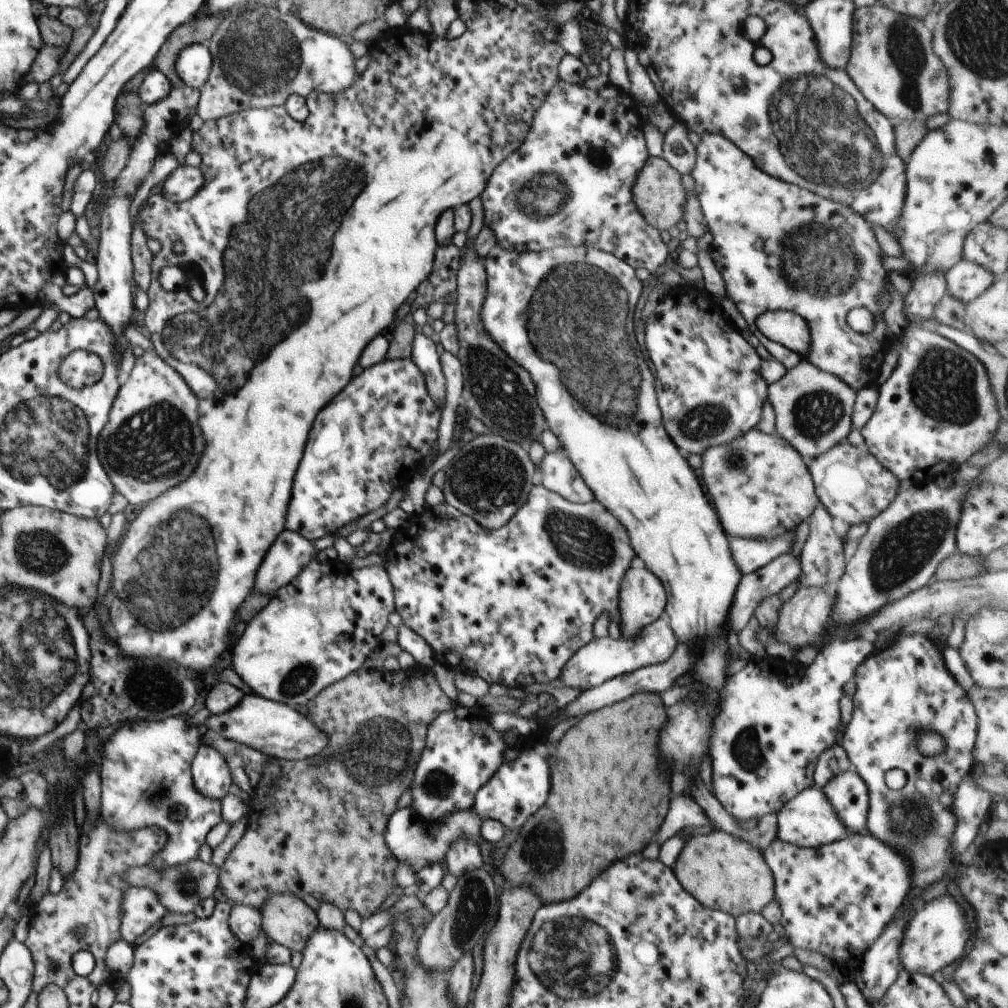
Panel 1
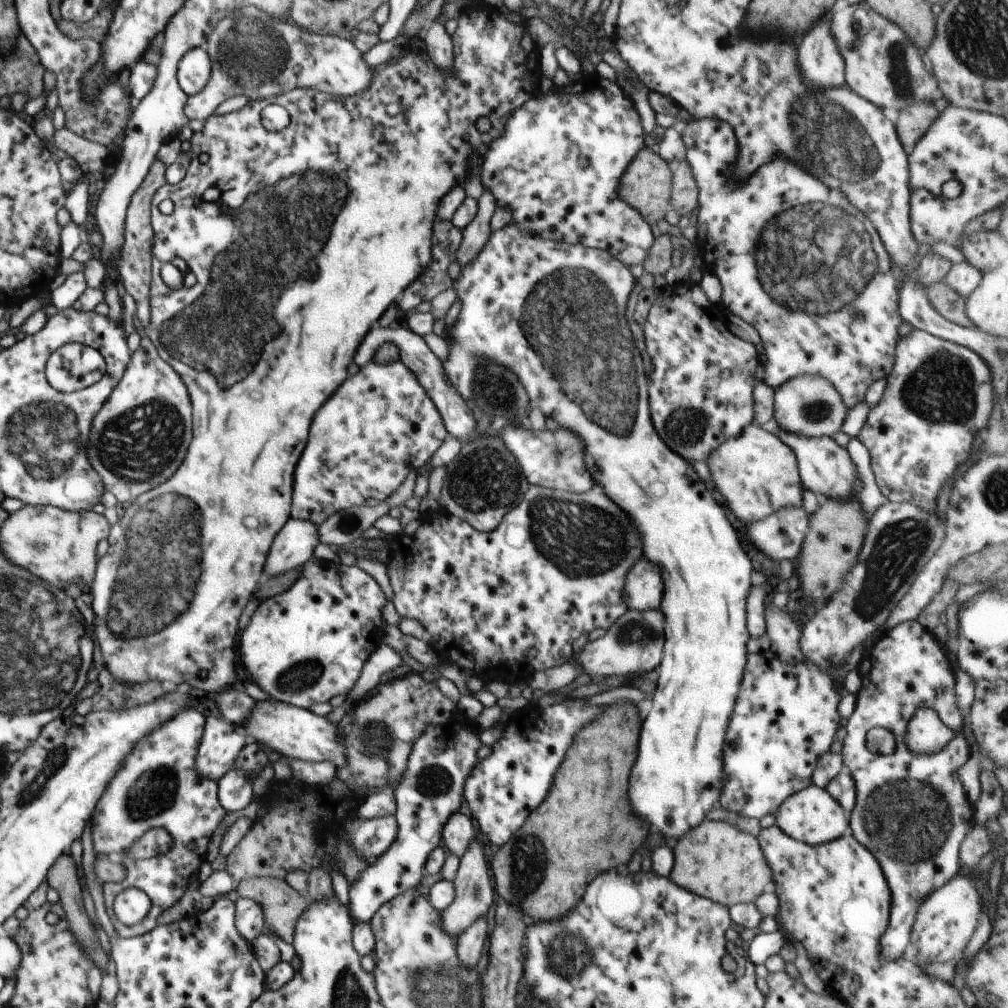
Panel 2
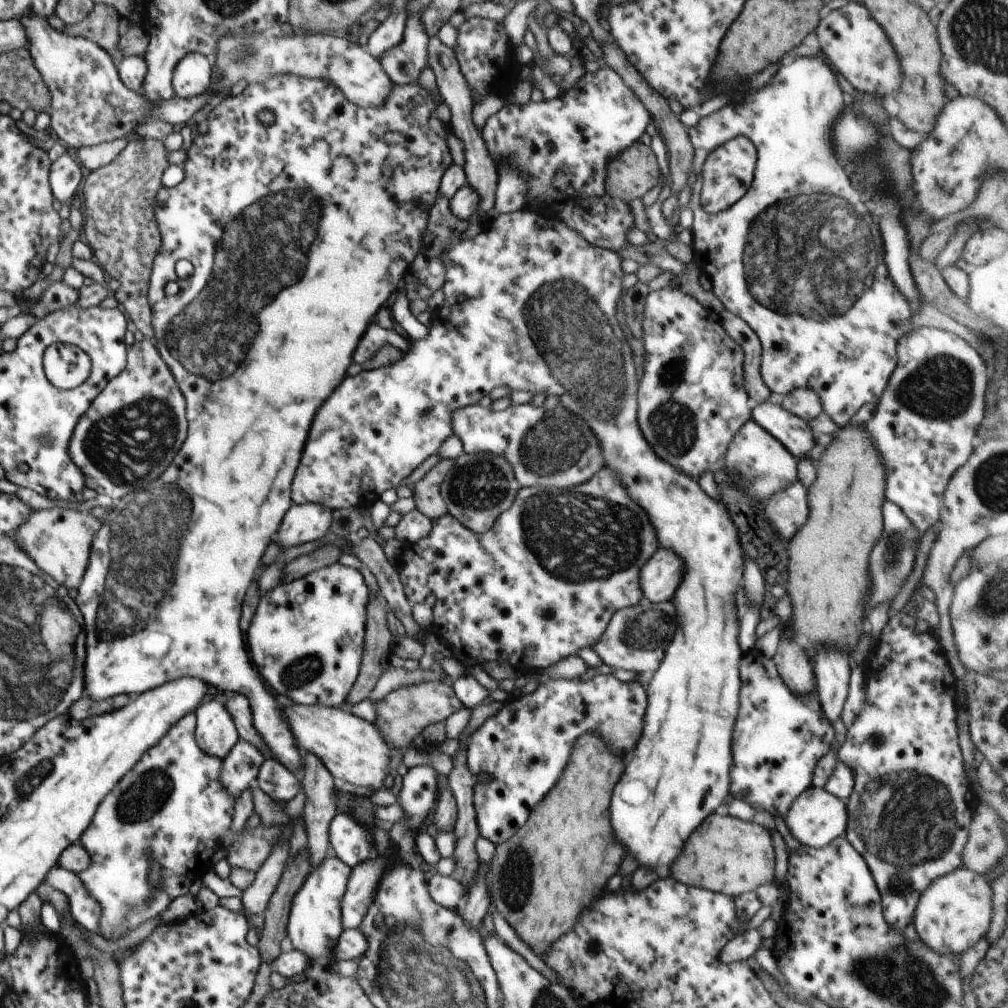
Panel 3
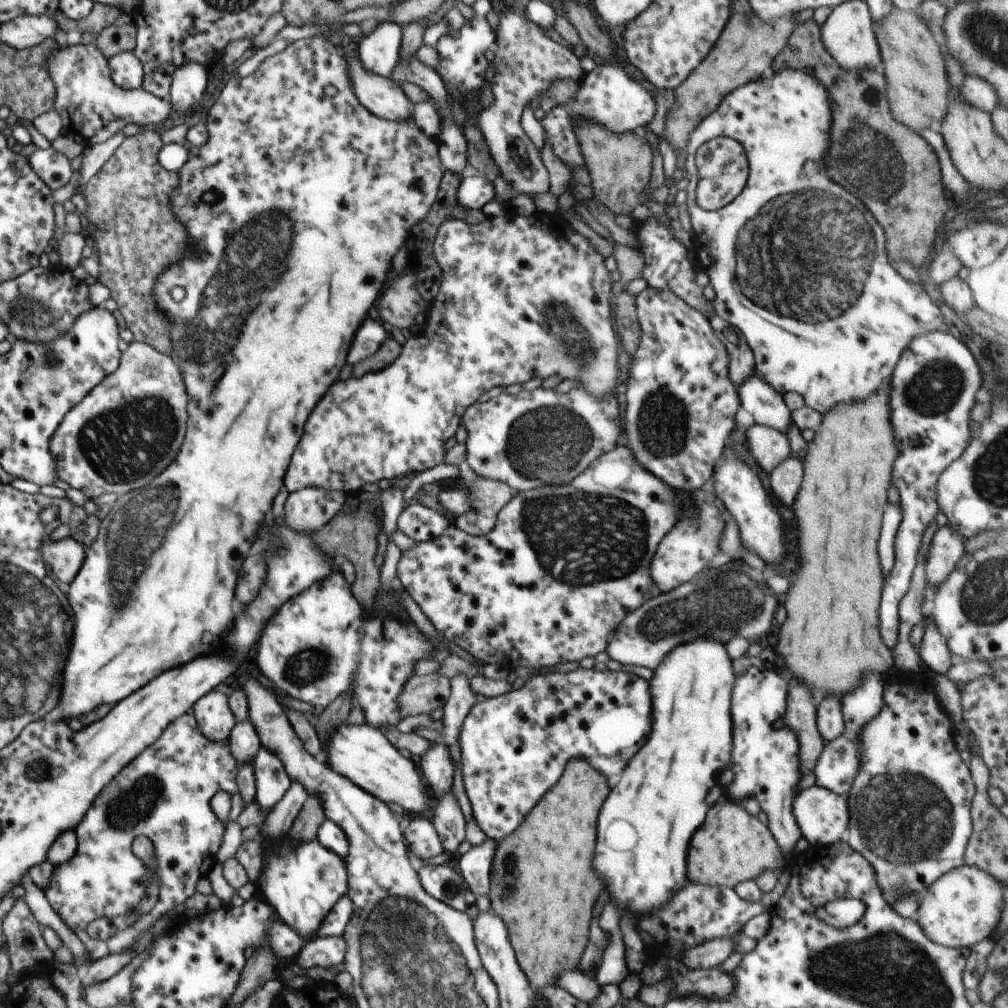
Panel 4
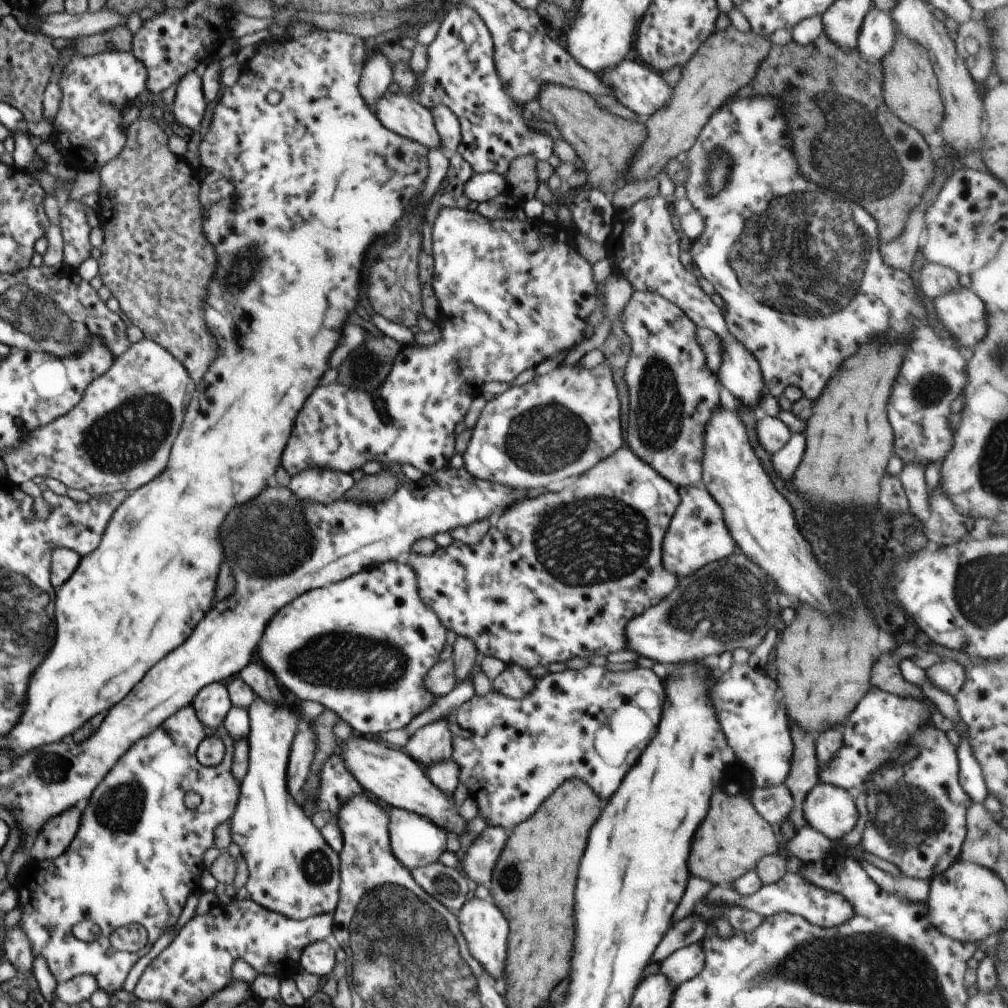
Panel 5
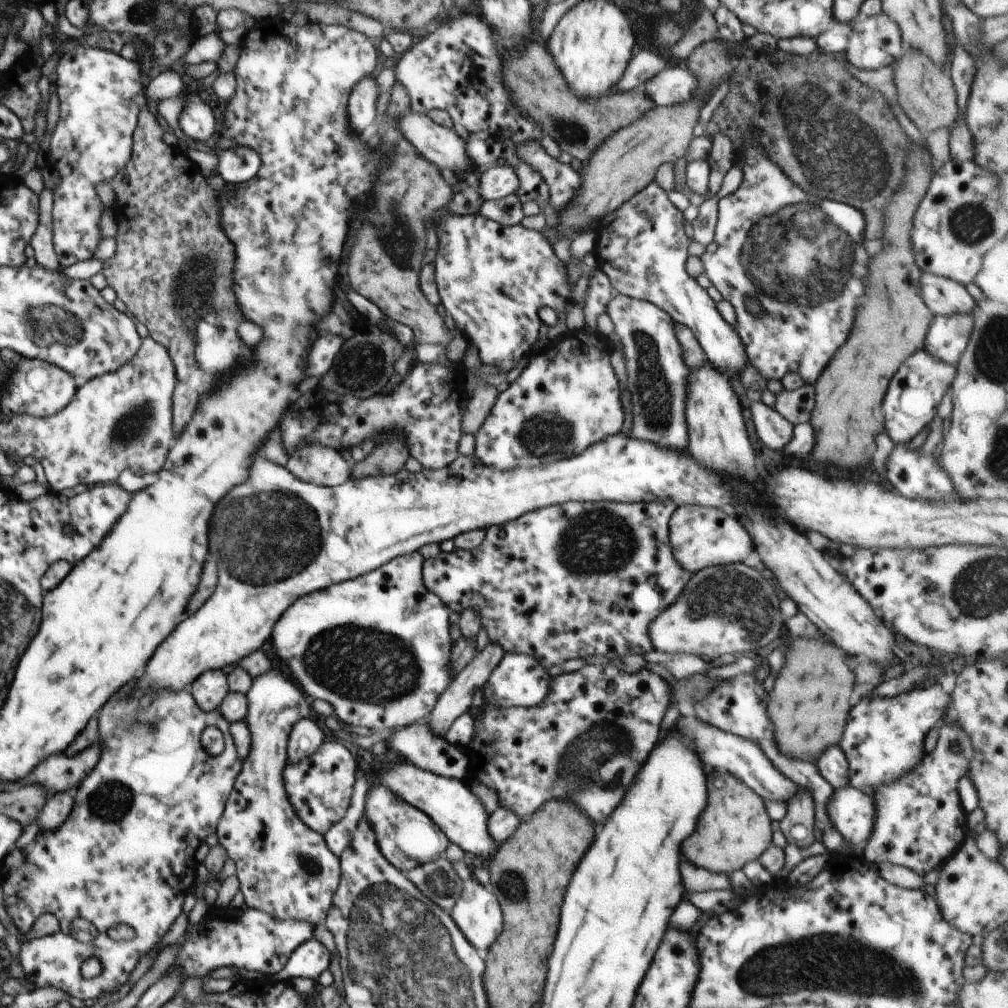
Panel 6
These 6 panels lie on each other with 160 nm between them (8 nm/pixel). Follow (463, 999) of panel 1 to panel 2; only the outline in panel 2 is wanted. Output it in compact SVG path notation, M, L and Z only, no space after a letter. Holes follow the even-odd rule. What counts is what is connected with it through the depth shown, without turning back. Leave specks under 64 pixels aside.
M486 919L476 921L457 938L457 957L466 970L474 971L486 942Z

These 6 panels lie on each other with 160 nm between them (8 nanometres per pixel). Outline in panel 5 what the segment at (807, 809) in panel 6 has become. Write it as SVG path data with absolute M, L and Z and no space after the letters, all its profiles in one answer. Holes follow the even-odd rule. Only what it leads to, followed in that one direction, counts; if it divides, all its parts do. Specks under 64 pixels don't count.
M792 722L790 728L794 750L789 775L784 783L793 796L794 806L789 819L798 832L802 827L809 826L803 815L806 795L821 781L817 775L819 763L815 749L816 735L799 729L799 726Z

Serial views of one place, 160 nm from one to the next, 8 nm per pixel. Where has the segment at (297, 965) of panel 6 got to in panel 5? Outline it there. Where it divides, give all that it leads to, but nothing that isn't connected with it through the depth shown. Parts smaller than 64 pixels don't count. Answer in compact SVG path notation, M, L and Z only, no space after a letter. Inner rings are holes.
M316 941L309 944L299 960L300 970L327 979L333 970L338 970L335 960L336 951L326 941Z

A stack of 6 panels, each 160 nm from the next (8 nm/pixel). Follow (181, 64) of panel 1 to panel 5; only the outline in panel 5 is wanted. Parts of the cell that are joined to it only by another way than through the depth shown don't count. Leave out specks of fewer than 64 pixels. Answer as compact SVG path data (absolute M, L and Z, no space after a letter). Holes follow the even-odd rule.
M190 71L177 82L170 117L190 130L199 130L207 103L201 77L195 71Z

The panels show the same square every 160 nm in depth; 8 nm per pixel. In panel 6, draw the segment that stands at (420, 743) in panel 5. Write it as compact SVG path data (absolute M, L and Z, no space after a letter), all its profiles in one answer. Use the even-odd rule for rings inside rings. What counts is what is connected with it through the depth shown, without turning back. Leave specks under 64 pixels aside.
M489 641L486 648L480 653L475 654L475 657L470 661L470 664L449 682L448 688L440 695L434 710L432 710L425 720L426 724L432 729L432 732L435 735L444 737L452 726L452 723L462 713L469 712L470 708L472 708L471 704L474 694L476 694L478 690L481 690L486 682L488 682L492 671L496 668L505 653L505 650L500 645Z

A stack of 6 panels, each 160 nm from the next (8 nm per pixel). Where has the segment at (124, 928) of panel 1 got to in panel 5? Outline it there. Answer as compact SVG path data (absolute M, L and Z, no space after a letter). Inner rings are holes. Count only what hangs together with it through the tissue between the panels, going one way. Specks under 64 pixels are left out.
M190 704L167 718L160 728L136 742L124 758L118 760L116 774L112 770L94 790L90 804L82 814L82 824L64 854L54 860L28 861L19 872L16 887L20 893L18 907L22 912L19 925L30 939L35 958L44 957L50 972L57 982L66 982L80 974L96 976L98 989L110 994L123 988L130 968L139 958L150 952L150 948L166 929L174 927L188 896L200 889L198 880L205 870L203 854L215 846L215 830L230 820L240 798L240 784L231 773L234 740L224 726L206 728ZM212 735L223 740L225 755L220 764L204 766L196 756L199 744ZM198 794L200 804L196 808L186 806L186 796ZM91 920L99 926L101 935L95 941L78 940L73 926L80 921ZM138 922L146 928L148 941L137 952L112 952L109 936L120 926Z

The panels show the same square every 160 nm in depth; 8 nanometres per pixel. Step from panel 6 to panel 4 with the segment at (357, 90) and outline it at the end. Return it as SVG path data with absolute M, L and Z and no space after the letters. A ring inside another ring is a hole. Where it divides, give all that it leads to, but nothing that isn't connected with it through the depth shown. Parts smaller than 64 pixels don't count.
M382 21L358 44L359 59L370 71L390 77L400 58L403 32L394 21Z

